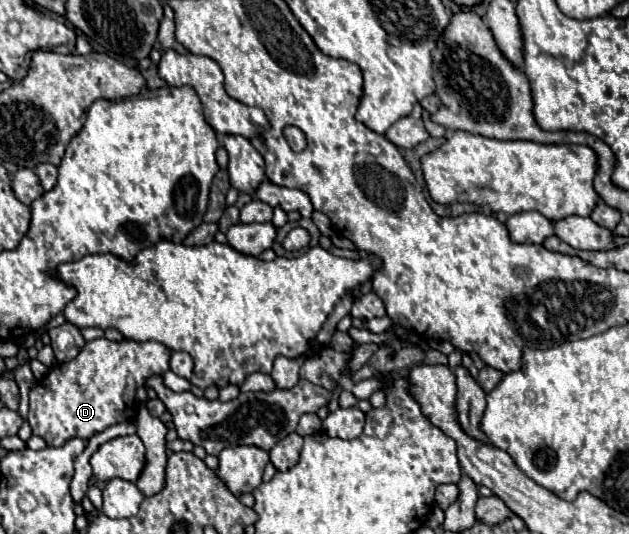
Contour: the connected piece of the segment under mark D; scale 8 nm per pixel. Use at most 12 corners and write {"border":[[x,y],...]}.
{"border":[[91,340],[29,390],[47,446],[135,418],[161,342]]}

